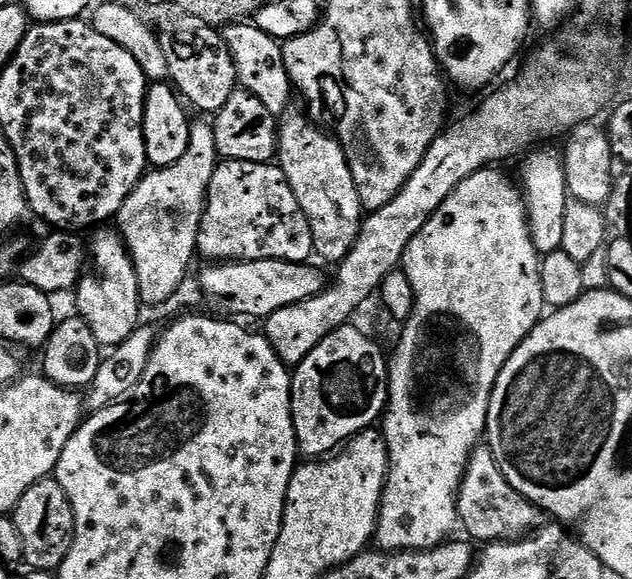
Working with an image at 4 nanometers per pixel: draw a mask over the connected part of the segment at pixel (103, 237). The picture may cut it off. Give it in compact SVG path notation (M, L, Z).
M100 228L93 233L97 234L92 238L92 247L87 247L86 269L74 289L75 313L86 320L86 324L90 324L90 332L94 332L94 340L100 347L115 347L141 325L142 303L138 292L138 276L134 272L132 257L124 247L123 238L119 233L112 231L111 234L104 229L108 228Z

